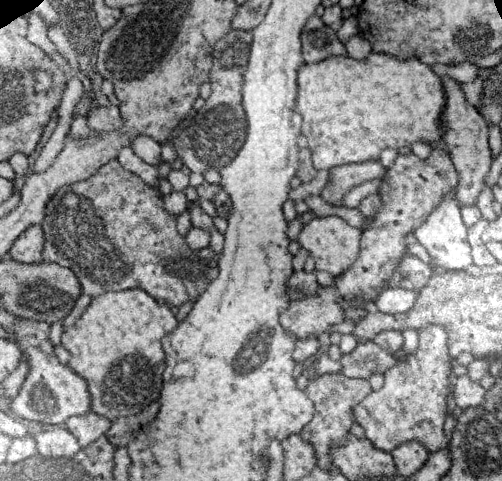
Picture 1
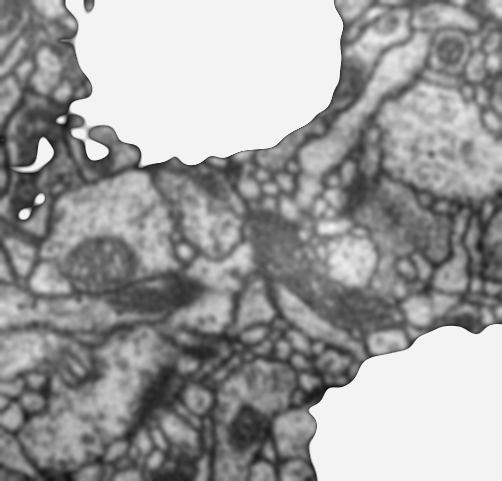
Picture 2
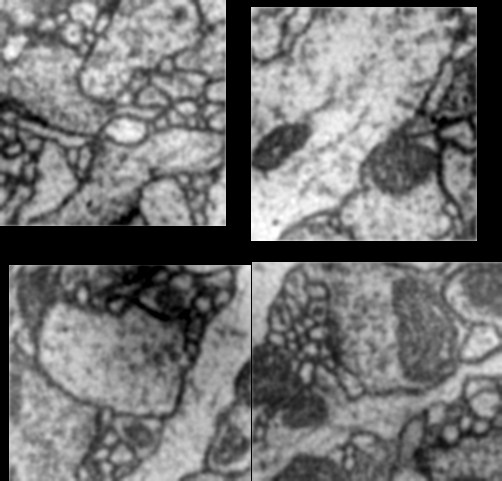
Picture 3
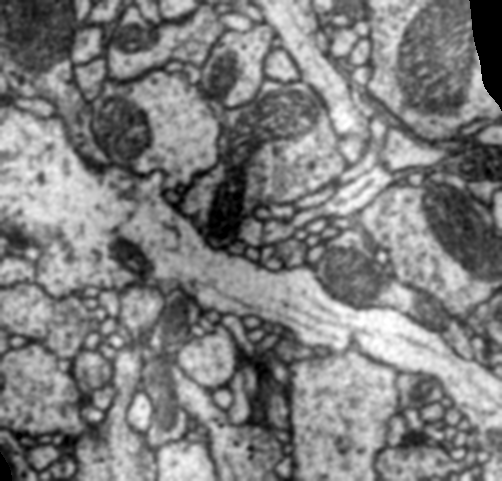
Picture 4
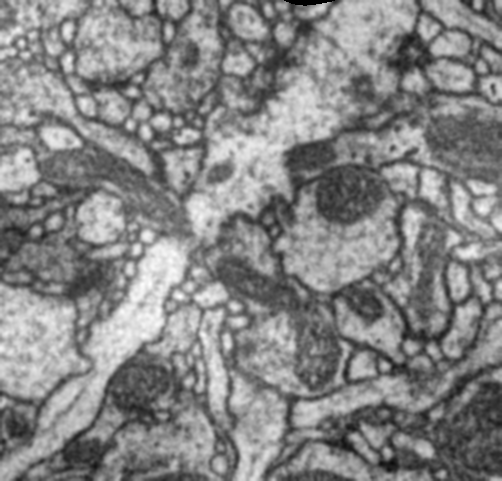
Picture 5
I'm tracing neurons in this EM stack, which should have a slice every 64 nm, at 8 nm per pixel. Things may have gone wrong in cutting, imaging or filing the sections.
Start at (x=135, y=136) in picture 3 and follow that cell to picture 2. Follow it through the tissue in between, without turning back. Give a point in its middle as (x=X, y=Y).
(x=389, y=346)

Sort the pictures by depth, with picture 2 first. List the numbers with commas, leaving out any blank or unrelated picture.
2, 5, 4, 1, 3

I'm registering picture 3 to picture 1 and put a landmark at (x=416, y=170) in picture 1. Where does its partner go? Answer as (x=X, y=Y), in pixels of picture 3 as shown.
(x=95, y=282)

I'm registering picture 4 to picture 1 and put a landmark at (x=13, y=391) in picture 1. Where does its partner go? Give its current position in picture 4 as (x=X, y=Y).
(x=144, y=15)

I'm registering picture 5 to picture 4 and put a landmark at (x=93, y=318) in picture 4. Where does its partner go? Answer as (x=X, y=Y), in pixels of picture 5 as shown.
(x=168, y=121)

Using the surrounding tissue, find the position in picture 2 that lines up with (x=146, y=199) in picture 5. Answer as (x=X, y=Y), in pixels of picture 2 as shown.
(x=304, y=274)

